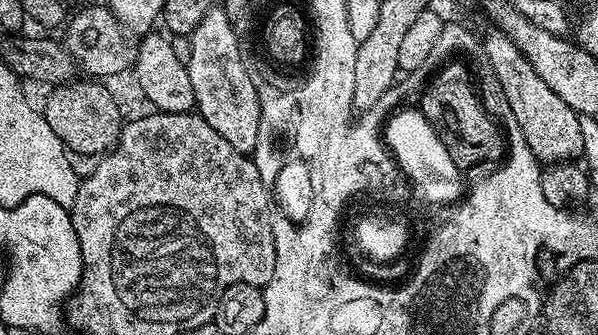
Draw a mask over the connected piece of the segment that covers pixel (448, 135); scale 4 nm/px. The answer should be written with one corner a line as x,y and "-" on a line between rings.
445,62
428,79
418,107
435,128
452,161
462,171
468,171
468,168
484,161
492,163
499,160
505,154
506,141
499,124
480,104
473,72
454,62

